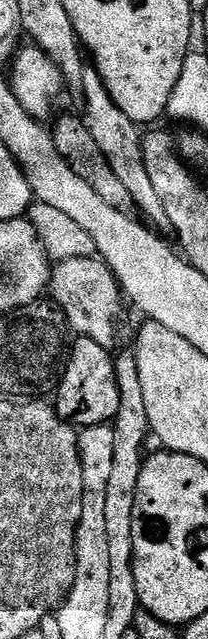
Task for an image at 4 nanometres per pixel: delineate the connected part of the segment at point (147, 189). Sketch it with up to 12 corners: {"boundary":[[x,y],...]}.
{"boundary":[[96,66],[83,73],[83,118],[107,165],[154,228],[168,228],[133,123]]}

